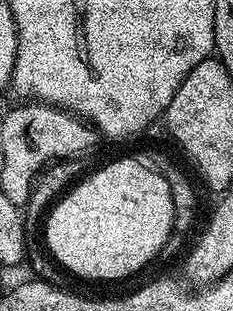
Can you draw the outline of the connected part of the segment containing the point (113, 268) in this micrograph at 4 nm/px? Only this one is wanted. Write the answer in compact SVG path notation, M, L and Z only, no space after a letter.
M116 159L92 176L81 178L67 193L56 200L42 227L42 239L46 251L68 271L84 279L124 279L140 271L174 235L174 201L170 197L170 185L152 167L136 159Z

